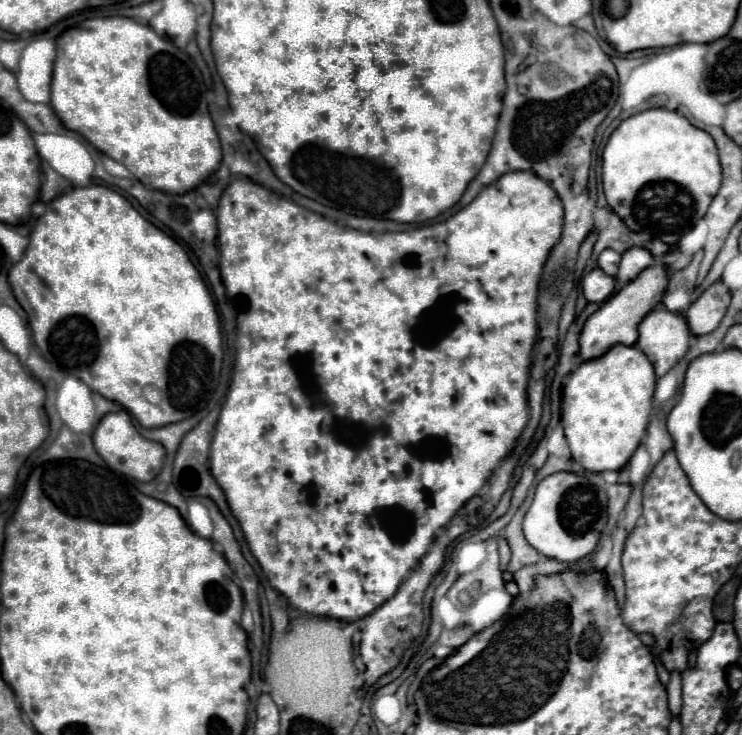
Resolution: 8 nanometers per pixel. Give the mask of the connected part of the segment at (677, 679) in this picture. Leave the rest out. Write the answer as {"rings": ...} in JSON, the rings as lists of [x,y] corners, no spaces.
{"rings":[[[673,672],[670,675],[670,680],[667,687],[668,705],[671,713],[678,716],[682,708],[682,689],[681,689],[681,674]]]}

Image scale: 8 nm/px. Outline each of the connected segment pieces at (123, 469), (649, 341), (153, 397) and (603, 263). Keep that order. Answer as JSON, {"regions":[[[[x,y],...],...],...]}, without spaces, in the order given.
{"regions":[[[[118,410],[118,412],[108,412],[100,424],[96,426],[94,434],[94,448],[98,450],[98,454],[104,458],[104,462],[124,474],[124,476],[130,476],[130,478],[136,478],[140,482],[150,482],[158,476],[158,472],[162,470],[162,462],[164,462],[164,456],[166,456],[166,450],[160,442],[154,442],[154,440],[146,440],[138,430],[136,426],[132,424],[132,418],[126,410]]],[[[662,306],[650,310],[638,330],[640,338],[636,344],[654,364],[656,376],[664,376],[686,354],[692,336],[686,318]]],[[[92,184],[92,186],[84,186],[84,188],[74,188],[58,198],[54,198],[48,204],[44,216],[38,218],[38,224],[34,226],[34,230],[30,234],[30,244],[28,244],[22,260],[10,268],[10,284],[12,284],[16,300],[20,302],[20,306],[28,314],[28,320],[30,320],[30,326],[34,332],[34,342],[40,348],[42,356],[56,370],[62,370],[66,374],[78,376],[80,380],[86,380],[86,384],[90,384],[90,388],[94,392],[102,394],[108,400],[122,404],[128,412],[132,412],[132,416],[144,428],[158,428],[158,426],[166,426],[172,422],[180,422],[188,416],[194,416],[212,398],[216,384],[220,380],[220,368],[222,368],[222,356],[224,356],[220,318],[216,312],[216,304],[214,304],[200,272],[190,262],[184,248],[172,236],[168,236],[164,230],[160,230],[152,222],[148,222],[116,190],[110,190],[102,184]]],[[[604,250],[604,252],[598,256],[598,266],[600,266],[608,276],[616,276],[618,264],[620,264],[620,254],[614,252],[614,250]]]]}

